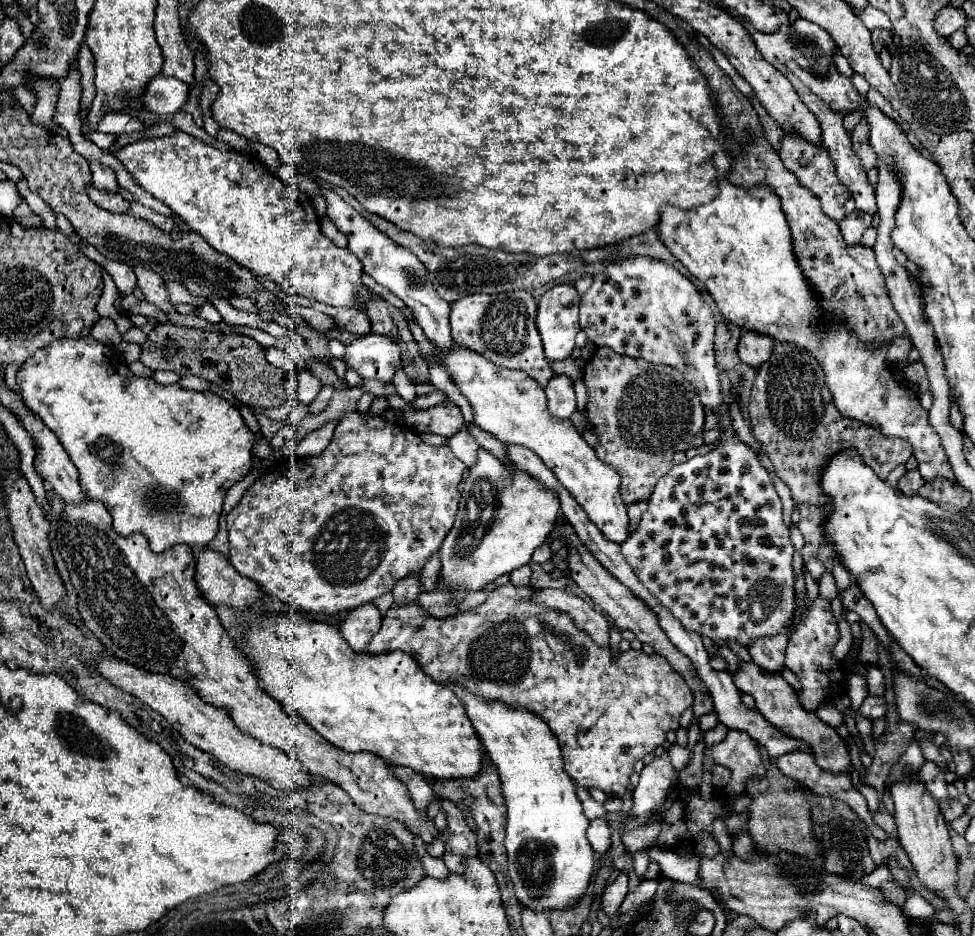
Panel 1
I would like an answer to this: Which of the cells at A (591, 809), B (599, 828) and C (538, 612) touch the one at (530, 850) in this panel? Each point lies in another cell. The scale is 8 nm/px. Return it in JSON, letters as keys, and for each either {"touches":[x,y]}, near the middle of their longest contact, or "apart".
{"A":{"touches":[580,805]},"B":{"touches":[588,841]},"C":{"touches":[529,711]}}

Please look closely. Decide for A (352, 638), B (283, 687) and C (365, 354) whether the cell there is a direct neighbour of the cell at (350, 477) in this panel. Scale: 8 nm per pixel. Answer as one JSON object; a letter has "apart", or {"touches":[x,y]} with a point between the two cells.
{"A":{"touches":[357,607]},"B":{"touches":[308,615]},"C":"apart"}

